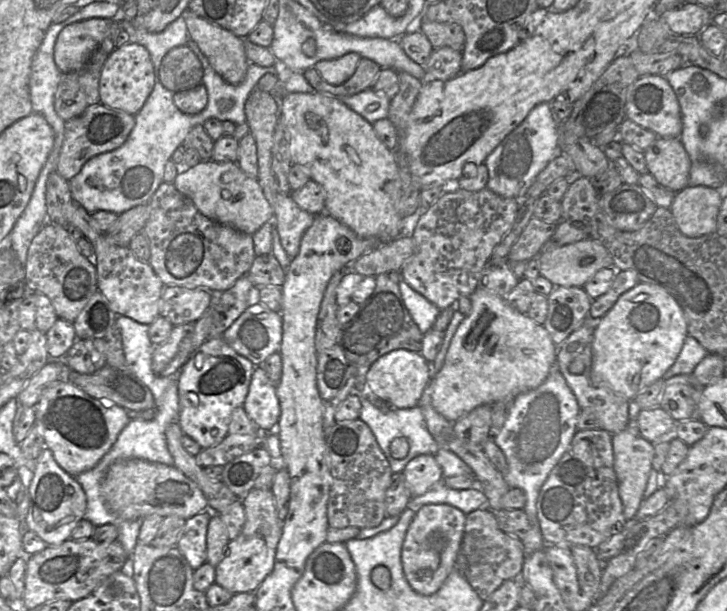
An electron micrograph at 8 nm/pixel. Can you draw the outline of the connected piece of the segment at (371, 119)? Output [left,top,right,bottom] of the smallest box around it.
[338,89,392,124]

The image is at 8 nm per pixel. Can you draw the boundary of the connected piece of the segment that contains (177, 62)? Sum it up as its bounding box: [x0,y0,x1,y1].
[160,45,203,93]

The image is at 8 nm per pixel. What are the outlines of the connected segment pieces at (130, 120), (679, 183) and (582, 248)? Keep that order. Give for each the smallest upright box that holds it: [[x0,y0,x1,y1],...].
[[57,103,135,181],[644,138,690,193],[537,239,613,287]]

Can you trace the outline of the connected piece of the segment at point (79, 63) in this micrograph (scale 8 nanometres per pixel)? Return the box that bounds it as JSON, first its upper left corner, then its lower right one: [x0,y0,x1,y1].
[54,18,114,74]

